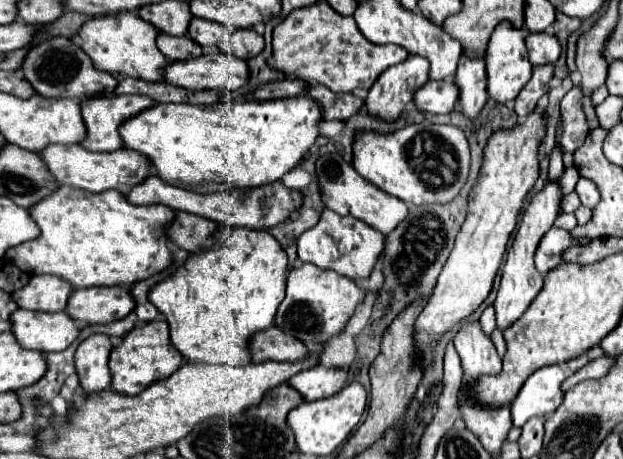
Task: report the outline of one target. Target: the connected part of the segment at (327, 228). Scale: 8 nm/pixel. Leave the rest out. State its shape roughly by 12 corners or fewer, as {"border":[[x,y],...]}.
{"border":[[326,209],[298,257],[350,279],[370,277],[386,237]]}

